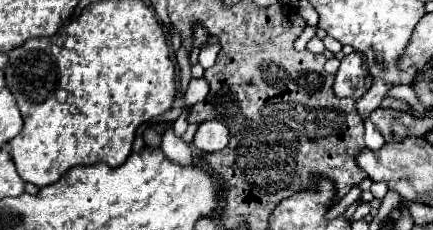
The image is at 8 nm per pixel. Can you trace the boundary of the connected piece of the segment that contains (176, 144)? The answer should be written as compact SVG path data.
M168 129L164 133L164 137L162 137L162 151L164 151L164 155L170 161L174 161L174 163L178 163L182 167L190 167L192 161L194 161L190 147L180 137L176 137L174 129Z

